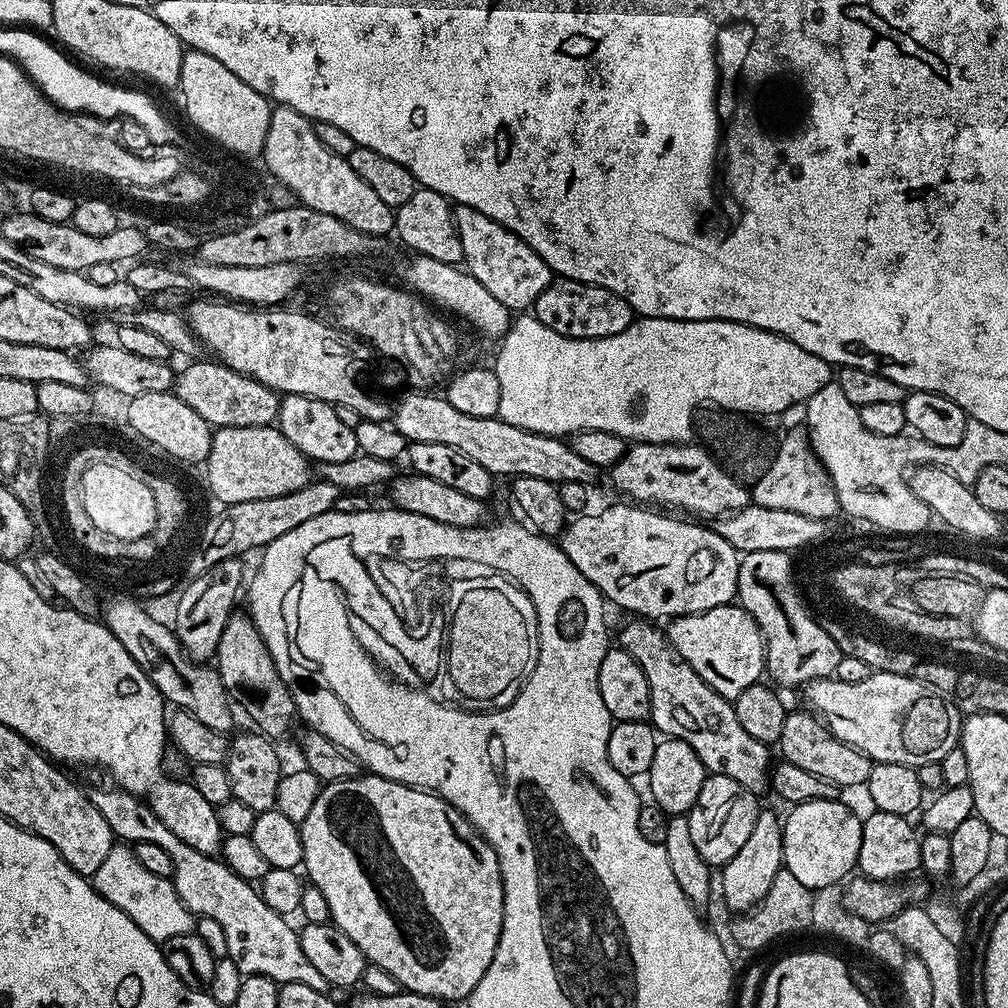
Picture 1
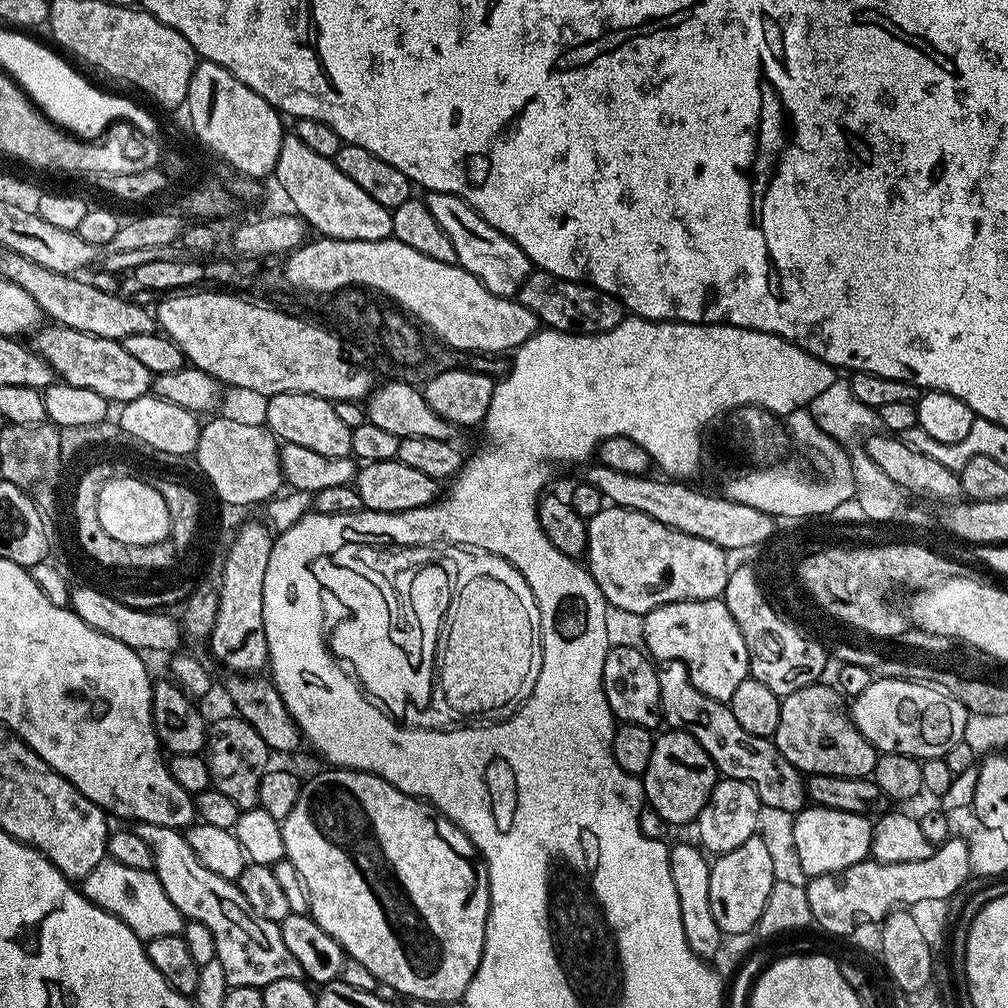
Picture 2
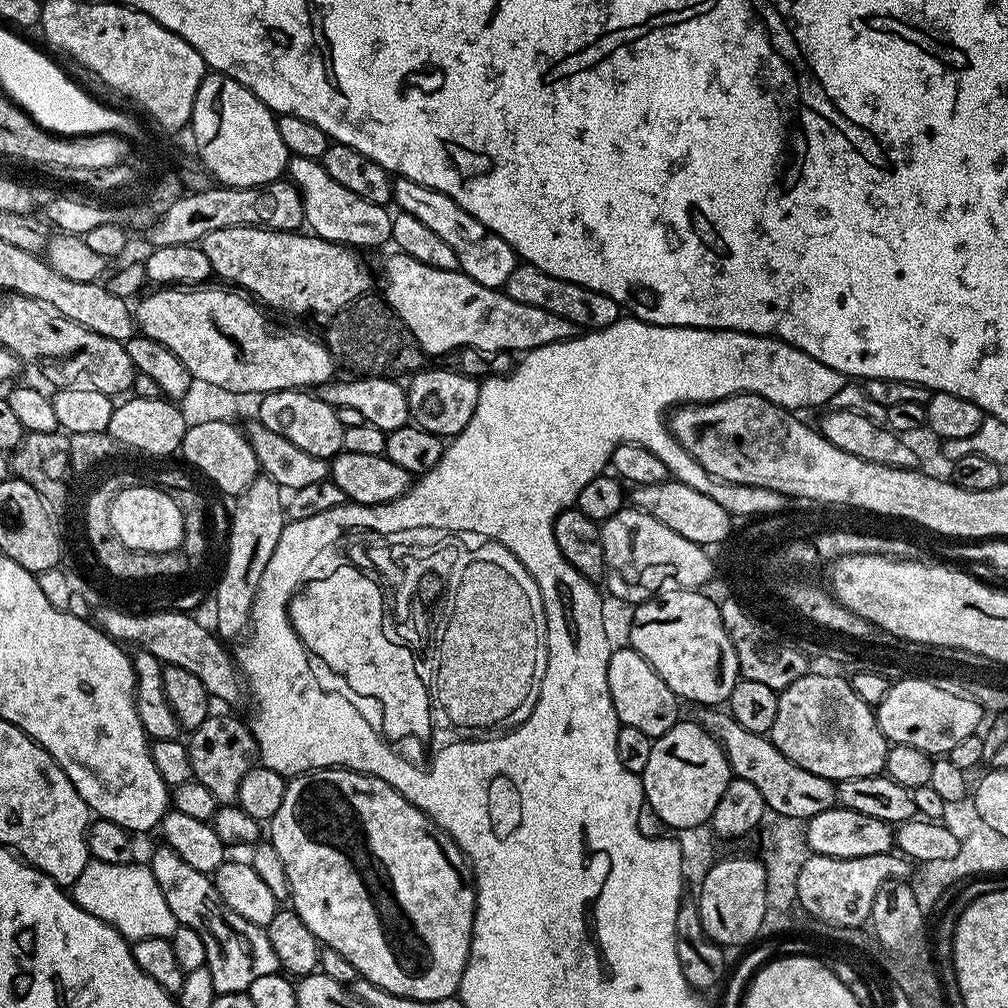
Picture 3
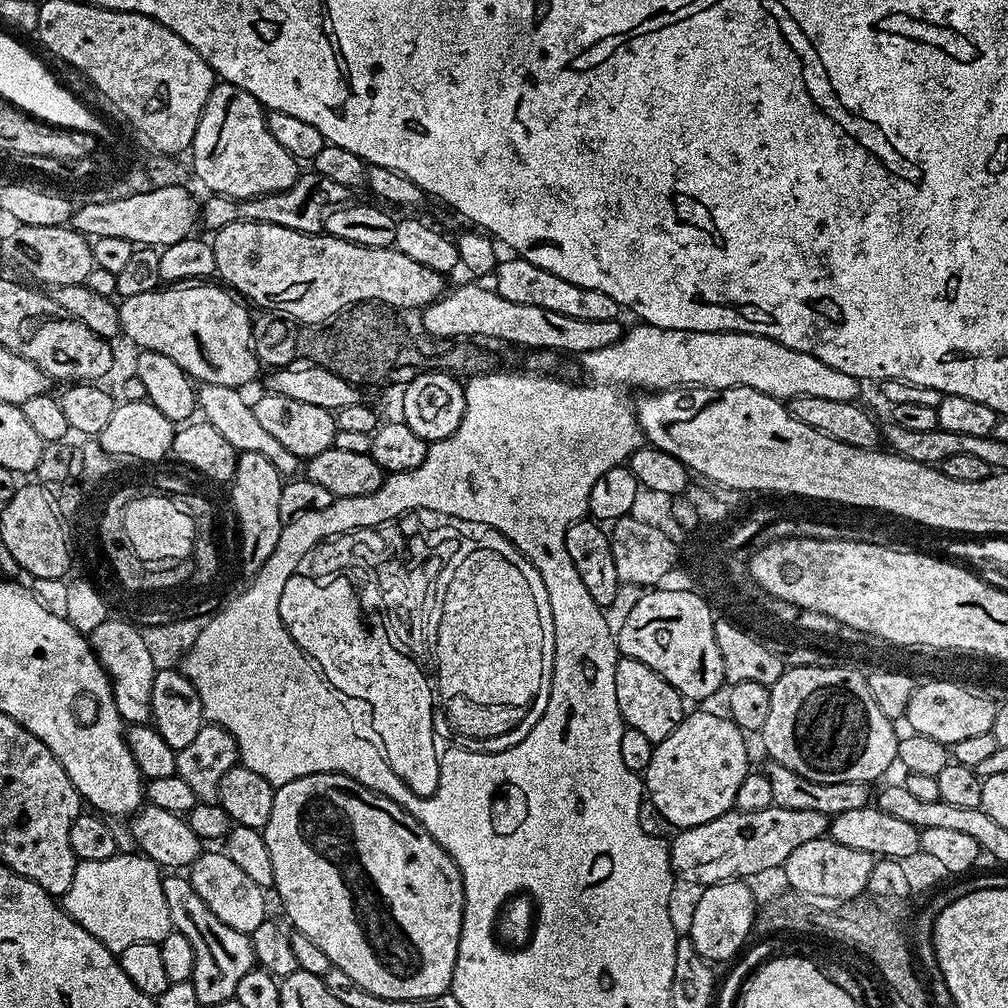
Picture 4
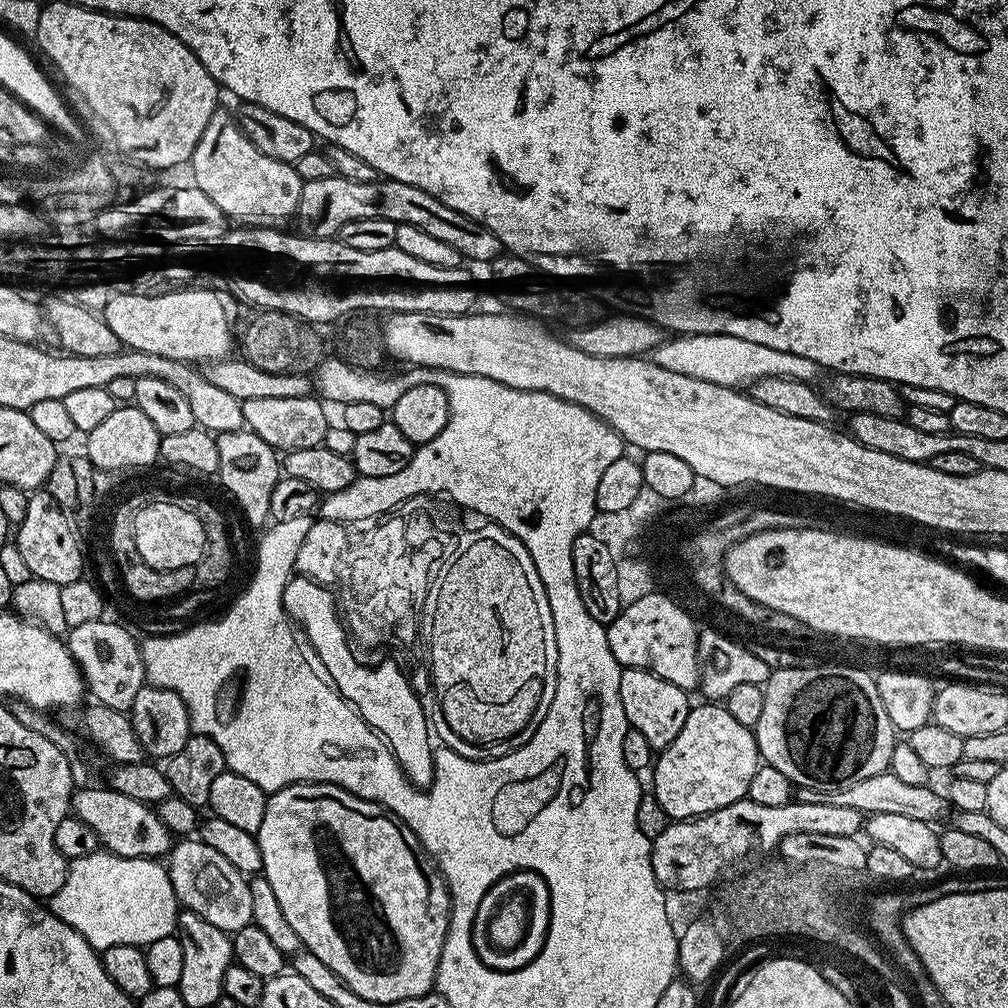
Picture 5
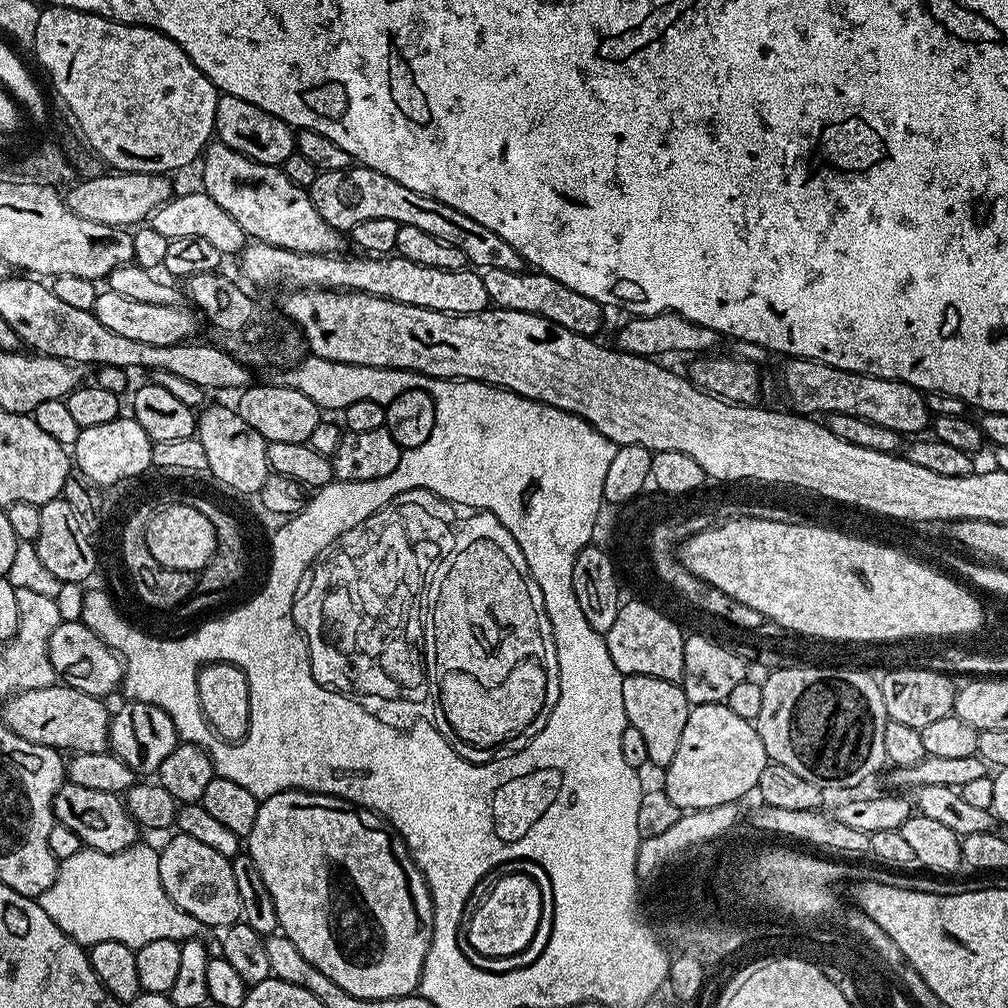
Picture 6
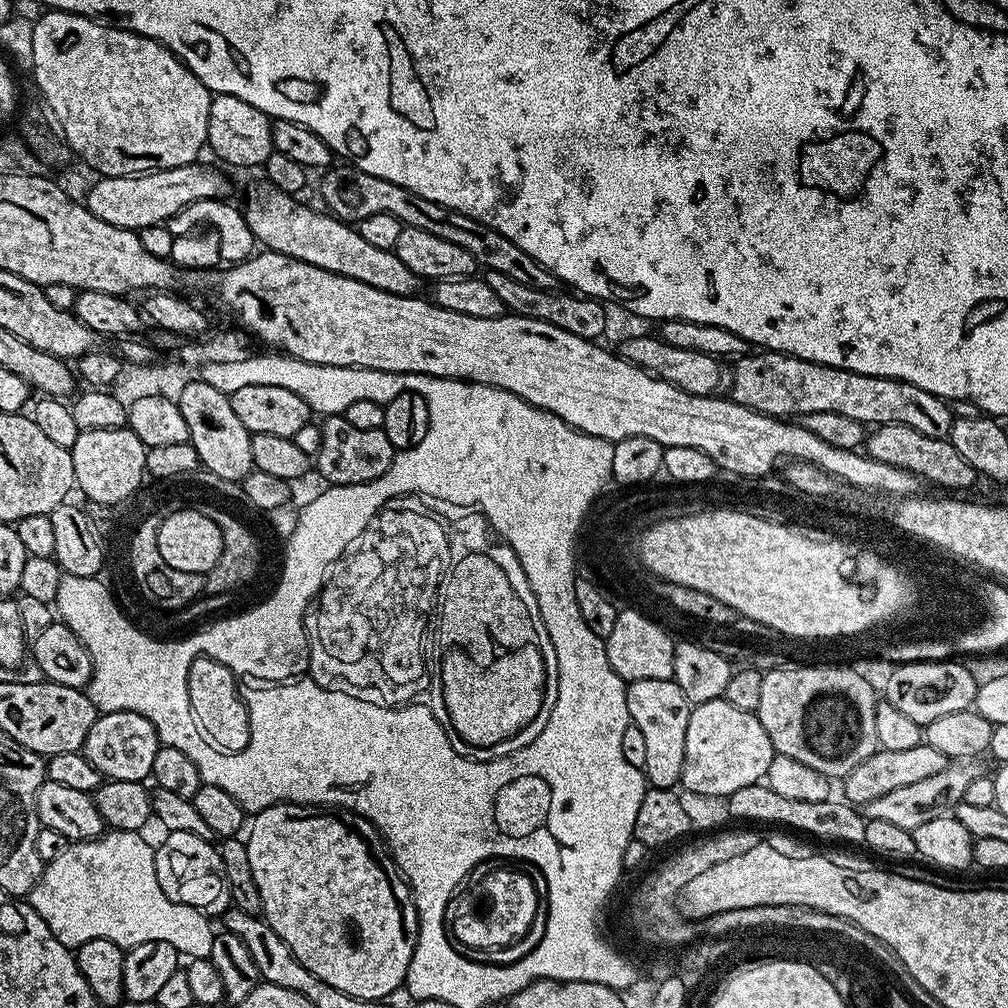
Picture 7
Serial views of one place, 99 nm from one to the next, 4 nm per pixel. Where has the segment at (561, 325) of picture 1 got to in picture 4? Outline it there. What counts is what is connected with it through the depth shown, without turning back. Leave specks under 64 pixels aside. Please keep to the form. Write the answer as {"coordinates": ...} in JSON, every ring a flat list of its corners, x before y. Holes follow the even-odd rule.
{"coordinates":[[519,258,501,259,494,269,496,284,494,291,506,302,519,302,521,306,542,306,542,310,554,310,567,318,578,318,589,322,606,322,615,320,622,309,610,294,602,294,602,290,590,290,586,286,574,286,574,282,566,282,566,278,558,278,558,274,550,274,550,270,542,270,534,266,534,262,526,262]]}

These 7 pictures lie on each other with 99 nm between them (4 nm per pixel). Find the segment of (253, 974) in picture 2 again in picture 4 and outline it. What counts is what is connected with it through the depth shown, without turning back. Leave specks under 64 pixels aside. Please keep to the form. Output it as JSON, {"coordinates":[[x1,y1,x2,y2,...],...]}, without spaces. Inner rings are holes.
{"coordinates":[[165,875,162,879,162,890,166,894,173,929,186,934,190,946,194,946,194,970,191,981,194,994,198,994,198,1002,201,1006,210,1006,214,1002,233,999,238,990,239,979,256,964,251,935,226,926,222,918,215,916,210,906,206,906,206,902,198,898,198,890,194,890,187,875]]}

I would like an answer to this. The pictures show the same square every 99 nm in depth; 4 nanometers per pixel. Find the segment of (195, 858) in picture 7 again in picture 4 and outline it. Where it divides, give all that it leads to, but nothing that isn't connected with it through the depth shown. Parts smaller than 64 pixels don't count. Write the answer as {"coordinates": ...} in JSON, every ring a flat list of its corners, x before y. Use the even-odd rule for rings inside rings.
{"coordinates":[[201,851,199,858,190,865,187,878,194,890,198,890,198,898,202,898,202,902,206,902,212,913,222,918,222,922,226,922,226,926,249,934,258,930,258,926,262,926,266,919,265,889,256,885,247,874,242,874,242,870,238,870,238,866,234,866,234,862,230,862,230,858,223,851]]}

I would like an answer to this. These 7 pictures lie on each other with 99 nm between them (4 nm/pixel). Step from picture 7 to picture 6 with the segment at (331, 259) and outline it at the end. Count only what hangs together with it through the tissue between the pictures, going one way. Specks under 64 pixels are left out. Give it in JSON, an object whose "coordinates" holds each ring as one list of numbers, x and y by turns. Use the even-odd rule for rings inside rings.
{"coordinates":[[219,142,209,143,204,149,203,164,202,191,238,222,248,238,302,254,334,256,345,251,345,233,330,226,330,222,314,210,308,189,294,186,294,182,286,178,283,167,259,164]]}

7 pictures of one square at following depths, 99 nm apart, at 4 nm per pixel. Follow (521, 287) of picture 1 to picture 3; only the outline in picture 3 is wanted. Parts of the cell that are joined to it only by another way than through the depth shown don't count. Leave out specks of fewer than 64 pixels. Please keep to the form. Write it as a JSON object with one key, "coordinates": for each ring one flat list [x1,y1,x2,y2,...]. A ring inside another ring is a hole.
{"coordinates":[[396,176,392,182,392,198,395,207,406,214,414,214,418,222,423,222,429,230,434,230,442,242,450,245,450,250,458,254,460,263,459,271,464,272,474,282,478,282,487,288,503,289,504,283,514,274,518,257,513,250,498,234,494,234,474,214,462,210,454,198,434,190,430,186,422,186,405,176]]}

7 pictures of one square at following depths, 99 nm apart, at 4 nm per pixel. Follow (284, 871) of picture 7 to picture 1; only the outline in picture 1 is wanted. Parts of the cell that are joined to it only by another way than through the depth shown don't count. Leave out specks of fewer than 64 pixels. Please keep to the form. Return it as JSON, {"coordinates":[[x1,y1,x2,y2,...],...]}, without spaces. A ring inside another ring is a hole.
{"coordinates":[[361,774,352,780,329,780,321,787,309,814,300,824,300,837,304,847,302,868,306,876,308,871,307,879,311,887,322,890,322,895,326,897,326,906,330,906,331,923,342,929,346,938,350,938,350,942,354,942,354,946,362,950,368,964,382,966,382,970,391,974,406,992,433,996,441,1002,460,999,463,1001,471,996,474,986,482,982,482,974,486,974,494,958,498,938,502,934,504,879,500,873,500,859,496,857,496,852,483,834,477,832,475,826,453,804,446,803,434,792,426,792,423,788,412,788,408,784,399,784,371,774]]}

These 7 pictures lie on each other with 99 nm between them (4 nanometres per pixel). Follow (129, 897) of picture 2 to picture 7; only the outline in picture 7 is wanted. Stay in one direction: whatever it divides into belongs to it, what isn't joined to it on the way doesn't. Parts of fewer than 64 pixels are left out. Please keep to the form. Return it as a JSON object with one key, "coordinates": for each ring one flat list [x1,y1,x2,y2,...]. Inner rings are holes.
{"coordinates":[[105,831,104,835,83,842,69,843,66,854,45,864,40,880,28,893,26,900,33,910,50,926,54,938,67,948,77,949,90,938,106,938,122,949,130,949,142,942,170,942,177,954,184,958,206,960,211,957,216,932,207,915,201,909,176,904,158,886,155,859,140,848,120,848,121,833]]}

